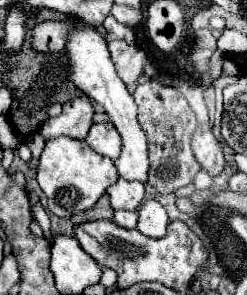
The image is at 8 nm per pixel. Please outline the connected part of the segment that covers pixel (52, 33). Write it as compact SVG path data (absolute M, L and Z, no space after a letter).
M41 21L31 27L31 47L41 55L61 53L65 47L65 27L57 21Z

